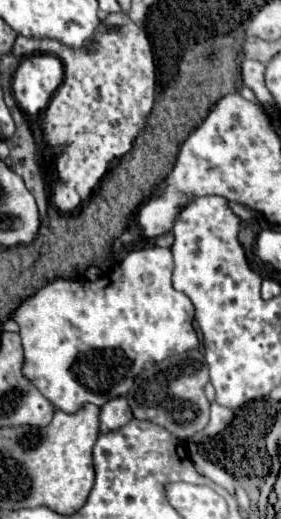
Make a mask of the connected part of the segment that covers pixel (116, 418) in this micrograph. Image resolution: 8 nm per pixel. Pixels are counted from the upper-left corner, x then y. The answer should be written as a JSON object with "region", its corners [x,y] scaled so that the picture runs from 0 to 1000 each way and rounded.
{"region":[[[423,763],[416,771],[388,771],[388,778],[359,782],[359,832],[416,829],[423,821],[452,817],[466,805],[473,794],[445,763]]]}

